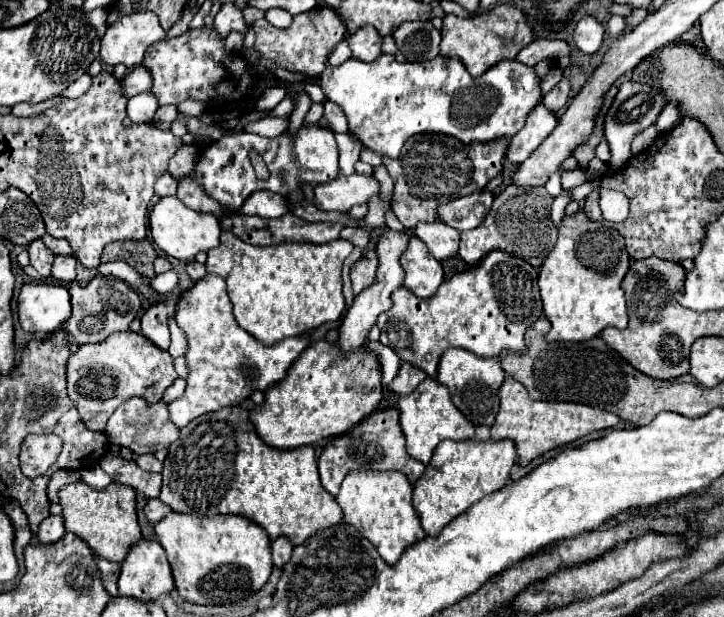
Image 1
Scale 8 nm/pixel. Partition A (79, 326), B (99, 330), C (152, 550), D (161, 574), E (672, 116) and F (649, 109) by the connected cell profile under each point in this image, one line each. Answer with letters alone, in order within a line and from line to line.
A B
C D
E
F

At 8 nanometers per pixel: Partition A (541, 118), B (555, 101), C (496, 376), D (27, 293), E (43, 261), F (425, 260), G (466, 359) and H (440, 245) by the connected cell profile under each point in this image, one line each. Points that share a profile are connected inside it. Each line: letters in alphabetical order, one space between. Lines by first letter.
A
B
C G
D
E
F
H

